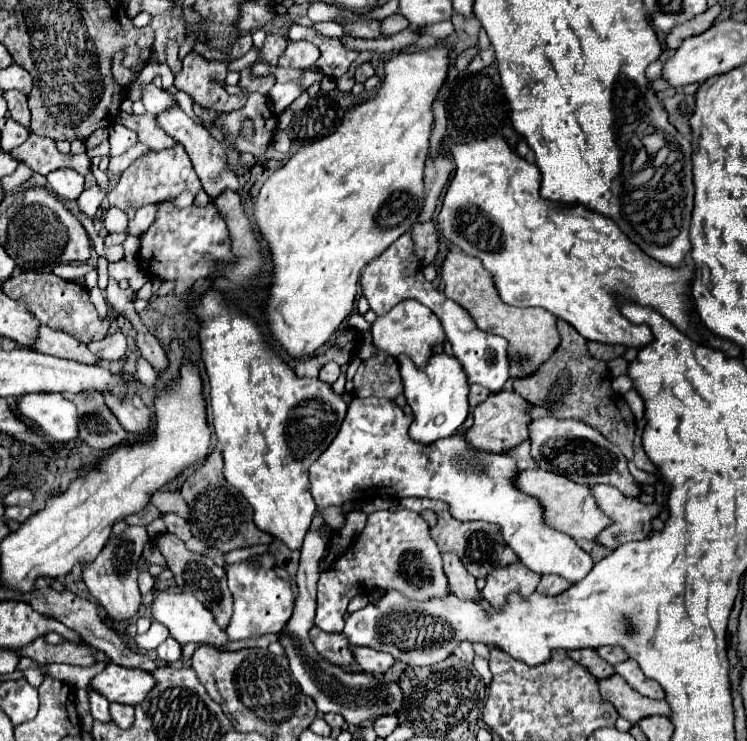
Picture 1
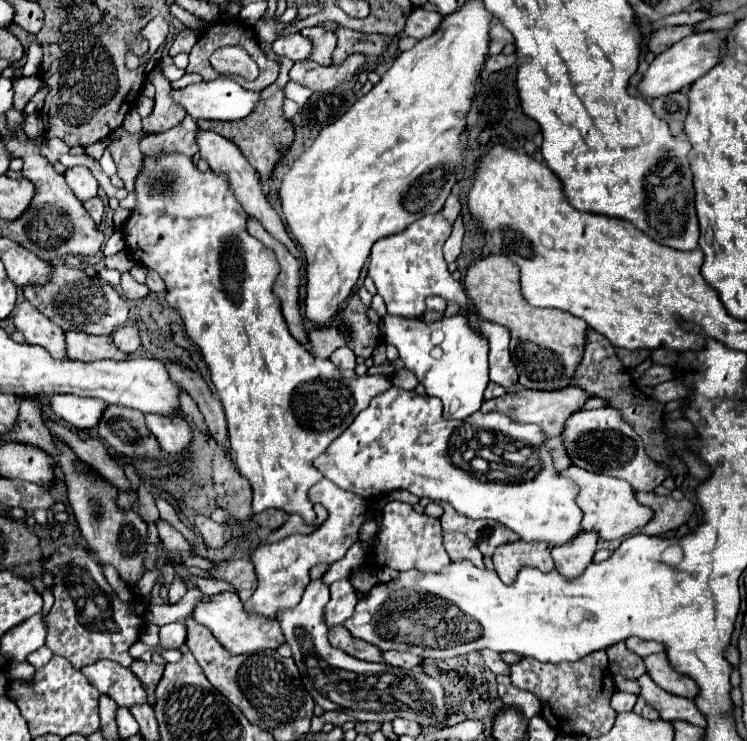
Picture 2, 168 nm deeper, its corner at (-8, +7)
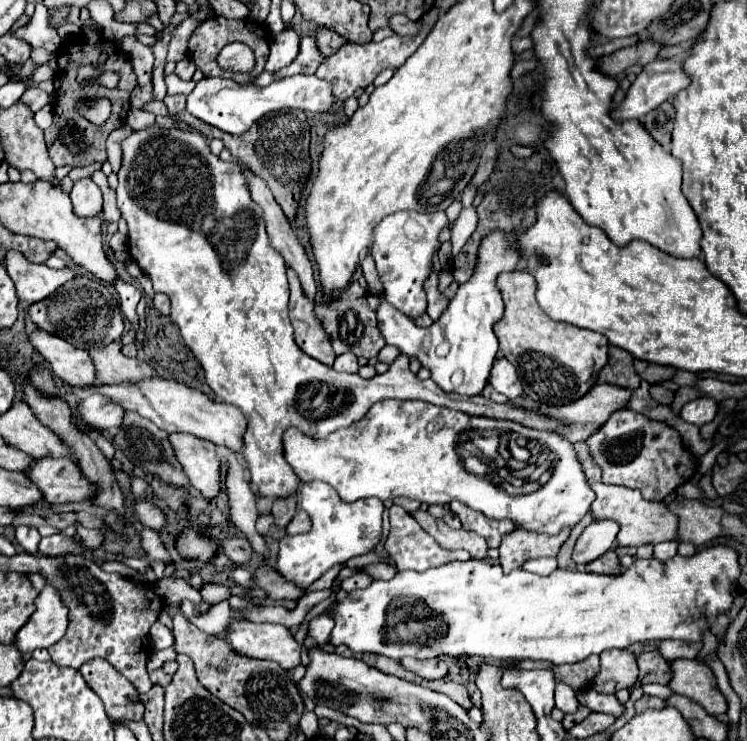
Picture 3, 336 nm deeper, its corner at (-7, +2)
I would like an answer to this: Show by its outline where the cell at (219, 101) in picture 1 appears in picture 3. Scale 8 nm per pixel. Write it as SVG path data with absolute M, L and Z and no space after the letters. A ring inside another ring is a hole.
M210 17L206 19L200 27L196 27L196 31L192 33L190 37L190 45L188 45L188 51L190 51L190 59L196 63L196 67L206 75L206 77L232 77L236 79L238 83L254 83L254 79L264 71L264 65L266 65L266 59L268 59L268 41L270 39L270 33L264 25L260 23L254 23L252 19L238 19L238 21L230 21L230 19L224 19L224 17ZM232 41L240 41L240 43L246 43L254 55L256 55L256 67L252 73L248 75L236 75L236 73L226 73L224 69L220 69L216 65L216 55L220 53L220 49Z

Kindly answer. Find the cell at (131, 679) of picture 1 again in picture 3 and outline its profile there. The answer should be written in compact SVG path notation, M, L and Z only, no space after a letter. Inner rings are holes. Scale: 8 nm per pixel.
M96 657L80 667L84 681L102 699L110 721L140 721L144 715L144 703L138 697L134 685L118 673L108 661Z

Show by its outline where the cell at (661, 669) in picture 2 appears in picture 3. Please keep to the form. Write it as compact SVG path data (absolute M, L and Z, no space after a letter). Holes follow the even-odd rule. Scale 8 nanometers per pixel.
M676 659L670 663L670 673L672 679L668 687L674 693L684 695L694 703L702 705L708 715L726 713L726 699L720 693L716 677L708 665L698 663L696 659Z

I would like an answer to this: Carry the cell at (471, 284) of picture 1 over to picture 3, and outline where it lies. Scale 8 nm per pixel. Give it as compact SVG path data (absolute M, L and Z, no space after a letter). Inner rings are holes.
M528 271L500 273L496 279L496 285L502 293L506 311L502 319L494 323L494 333L500 341L500 349L504 357L508 357L508 361L512 361L512 365L518 371L518 377L524 385L524 395L540 405L564 405L582 397L596 383L596 373L604 367L604 361L608 361L608 339L600 333L594 333L570 323L552 321L536 303L536 297L534 297L536 281Z

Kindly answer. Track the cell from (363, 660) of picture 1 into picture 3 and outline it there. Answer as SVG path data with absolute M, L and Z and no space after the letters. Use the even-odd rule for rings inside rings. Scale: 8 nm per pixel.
M404 657L400 659L400 665L416 675L420 675L422 679L442 679L448 673L448 665L444 659L412 659L412 657Z

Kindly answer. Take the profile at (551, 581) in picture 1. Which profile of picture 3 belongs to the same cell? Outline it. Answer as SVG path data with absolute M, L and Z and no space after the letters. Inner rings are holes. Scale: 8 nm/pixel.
M614 521L590 523L574 545L572 561L578 565L578 569L582 569L590 561L604 555L608 549L612 549L616 533L618 533L618 525Z

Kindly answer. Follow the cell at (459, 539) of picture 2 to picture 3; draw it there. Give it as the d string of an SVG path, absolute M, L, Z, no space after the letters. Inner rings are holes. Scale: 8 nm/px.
M418 509L414 513L416 521L436 539L436 543L444 549L456 551L456 549L464 549L468 551L474 559L486 559L486 541L484 537L472 533L472 531L464 531L464 529L450 529L442 519L434 519L426 509Z

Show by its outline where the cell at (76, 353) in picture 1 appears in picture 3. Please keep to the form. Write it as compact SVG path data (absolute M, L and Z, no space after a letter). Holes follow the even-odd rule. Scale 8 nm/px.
M110 343L102 349L88 351L96 369L96 379L100 383L124 383L124 381L138 381L140 377L152 377L156 371L140 361L130 359L120 351L120 343Z

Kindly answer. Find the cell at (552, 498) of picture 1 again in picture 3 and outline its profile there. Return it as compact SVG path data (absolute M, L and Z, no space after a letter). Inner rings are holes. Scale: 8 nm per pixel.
M594 483L590 485L592 491L596 493L596 499L592 501L590 513L594 521L604 521L612 519L620 525L620 531L616 535L618 545L644 545L644 543L662 543L662 541L672 541L676 539L676 515L666 509L664 503L656 501L644 501L644 497L636 489L620 487L620 485L604 485L604 483Z

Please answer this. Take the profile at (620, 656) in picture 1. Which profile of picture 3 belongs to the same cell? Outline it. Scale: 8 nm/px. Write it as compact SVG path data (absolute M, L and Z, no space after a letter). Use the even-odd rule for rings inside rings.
M660 641L658 653L666 661L674 661L674 659L680 659L680 657L694 659L696 653L700 651L700 647L702 647L702 643L694 643L694 647L692 647L690 643L684 643L684 641Z

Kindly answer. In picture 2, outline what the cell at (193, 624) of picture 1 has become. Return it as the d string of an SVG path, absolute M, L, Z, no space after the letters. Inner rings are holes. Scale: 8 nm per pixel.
M221 592L221 594L213 596L213 600L209 600L209 602L199 602L193 612L193 620L207 626L213 632L213 636L231 654L253 654L253 652L261 652L261 650L277 650L281 644L285 644L285 636L277 624L277 618L267 620L267 616L257 616L251 612L245 612L239 596L231 594L231 592Z

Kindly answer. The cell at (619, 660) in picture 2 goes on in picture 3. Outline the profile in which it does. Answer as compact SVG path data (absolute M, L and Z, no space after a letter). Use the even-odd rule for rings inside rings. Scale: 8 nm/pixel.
M656 651L636 653L636 663L640 669L640 683L660 683L666 685L670 681L668 663Z

